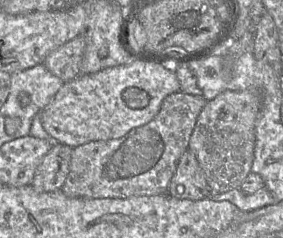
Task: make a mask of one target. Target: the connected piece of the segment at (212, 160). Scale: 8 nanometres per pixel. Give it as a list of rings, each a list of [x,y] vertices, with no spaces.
[[[259,88],[225,90],[206,102],[197,117],[188,149],[195,155],[210,188],[210,195],[239,188],[254,161],[255,124],[262,105]]]

